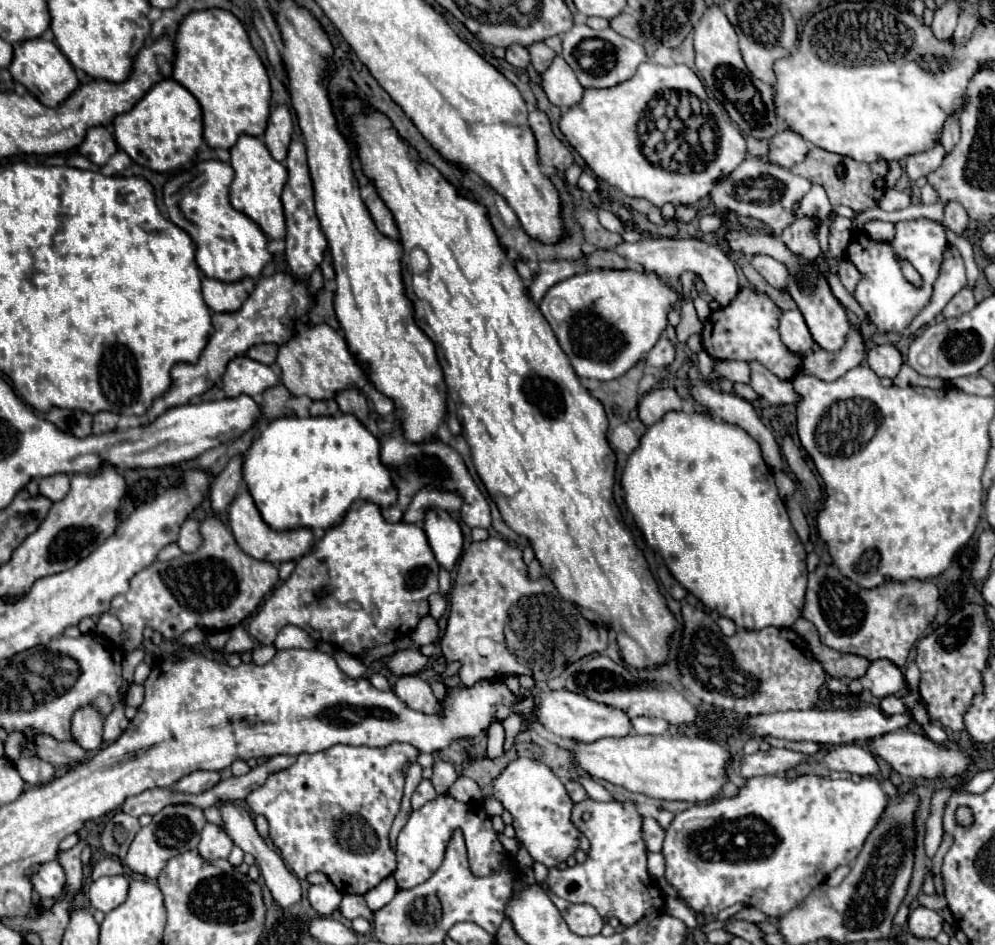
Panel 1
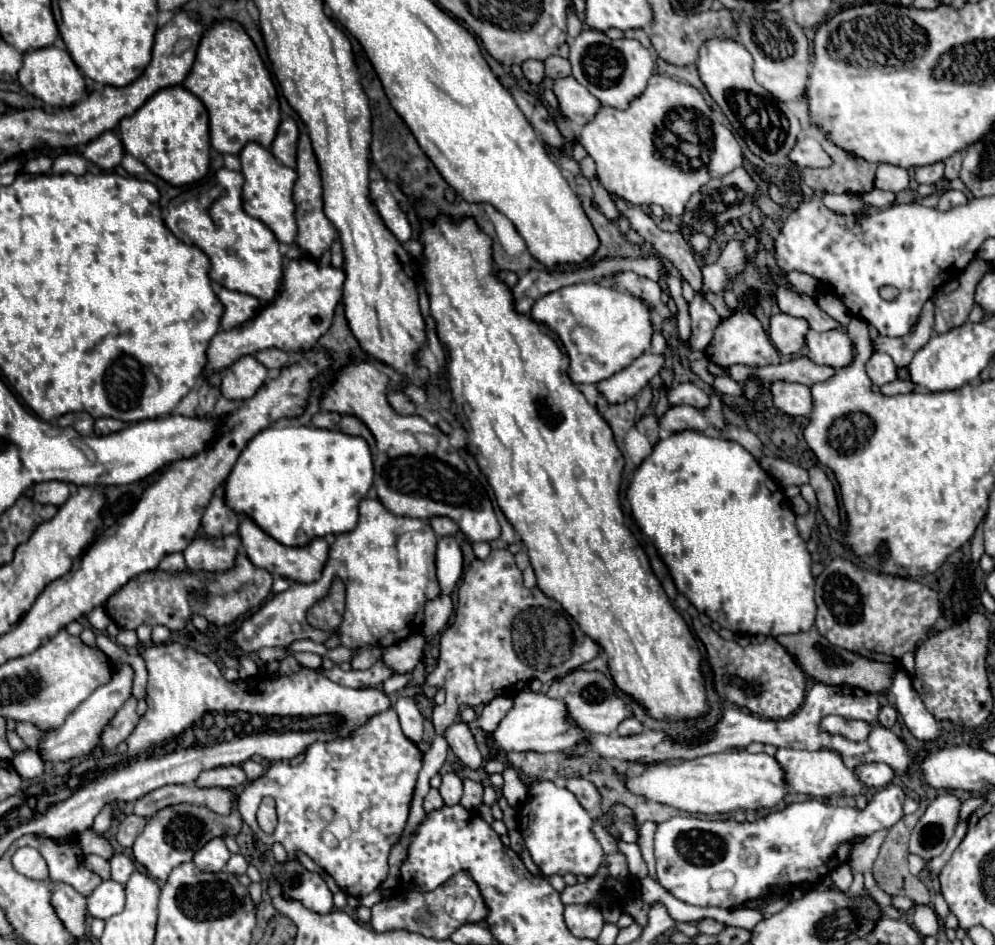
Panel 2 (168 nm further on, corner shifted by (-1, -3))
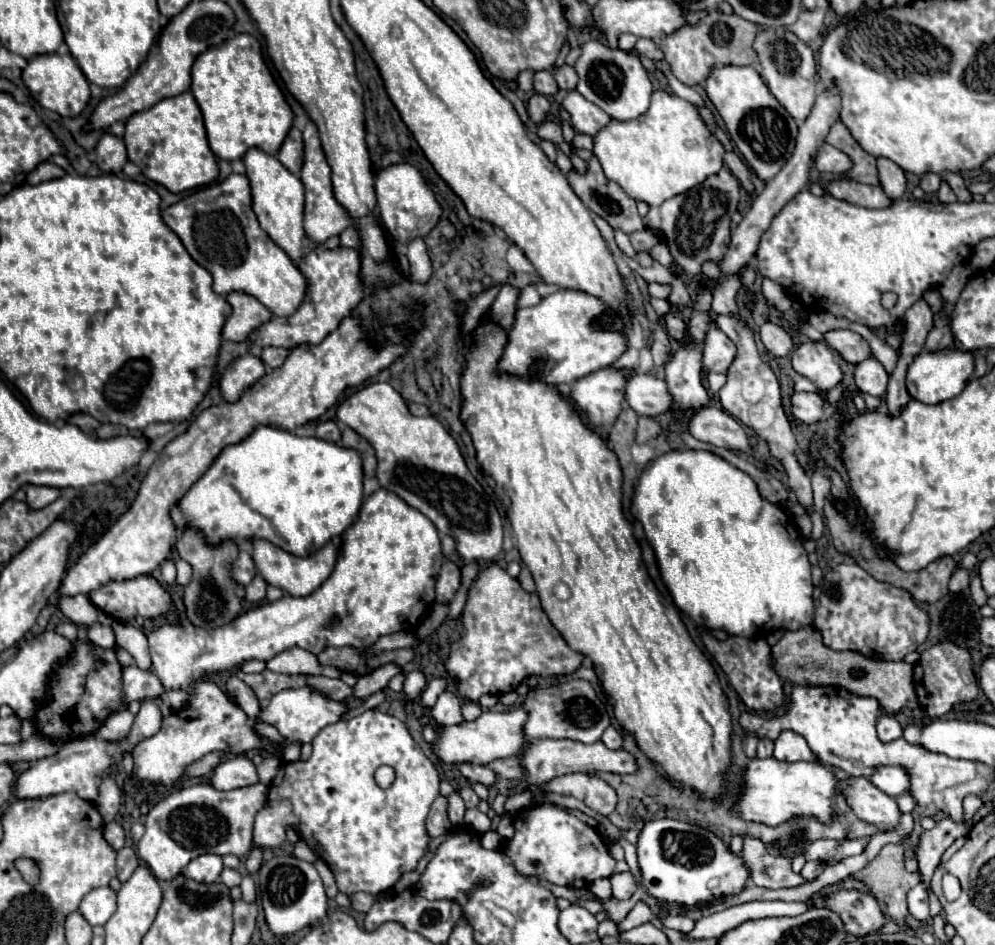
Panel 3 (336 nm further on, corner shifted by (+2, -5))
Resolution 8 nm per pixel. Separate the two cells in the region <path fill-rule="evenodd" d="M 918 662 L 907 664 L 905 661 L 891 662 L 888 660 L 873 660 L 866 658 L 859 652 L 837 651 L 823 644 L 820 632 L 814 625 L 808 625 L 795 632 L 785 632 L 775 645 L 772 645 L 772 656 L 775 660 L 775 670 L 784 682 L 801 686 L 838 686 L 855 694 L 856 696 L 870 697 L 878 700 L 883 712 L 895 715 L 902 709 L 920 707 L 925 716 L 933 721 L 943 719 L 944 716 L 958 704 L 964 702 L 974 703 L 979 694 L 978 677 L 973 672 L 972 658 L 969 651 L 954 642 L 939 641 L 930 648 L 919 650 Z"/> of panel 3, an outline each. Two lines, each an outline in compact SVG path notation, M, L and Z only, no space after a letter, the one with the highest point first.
M814 625L805 626L795 632L785 632L781 639L775 645L772 645L772 656L773 660L775 660L775 670L779 677L784 682L792 683L793 686L838 686L856 696L875 698L875 700L878 700L883 712L891 715L899 713L905 708L912 710L920 707L912 682L913 664L907 664L905 661L873 660L872 658L866 658L859 652L832 650L823 644L820 632L814 628Z
M939 641L930 648L919 650L920 658L914 664L912 682L916 699L925 716L933 721L944 716L958 704L974 703L979 694L978 677L973 672L969 651L954 642Z

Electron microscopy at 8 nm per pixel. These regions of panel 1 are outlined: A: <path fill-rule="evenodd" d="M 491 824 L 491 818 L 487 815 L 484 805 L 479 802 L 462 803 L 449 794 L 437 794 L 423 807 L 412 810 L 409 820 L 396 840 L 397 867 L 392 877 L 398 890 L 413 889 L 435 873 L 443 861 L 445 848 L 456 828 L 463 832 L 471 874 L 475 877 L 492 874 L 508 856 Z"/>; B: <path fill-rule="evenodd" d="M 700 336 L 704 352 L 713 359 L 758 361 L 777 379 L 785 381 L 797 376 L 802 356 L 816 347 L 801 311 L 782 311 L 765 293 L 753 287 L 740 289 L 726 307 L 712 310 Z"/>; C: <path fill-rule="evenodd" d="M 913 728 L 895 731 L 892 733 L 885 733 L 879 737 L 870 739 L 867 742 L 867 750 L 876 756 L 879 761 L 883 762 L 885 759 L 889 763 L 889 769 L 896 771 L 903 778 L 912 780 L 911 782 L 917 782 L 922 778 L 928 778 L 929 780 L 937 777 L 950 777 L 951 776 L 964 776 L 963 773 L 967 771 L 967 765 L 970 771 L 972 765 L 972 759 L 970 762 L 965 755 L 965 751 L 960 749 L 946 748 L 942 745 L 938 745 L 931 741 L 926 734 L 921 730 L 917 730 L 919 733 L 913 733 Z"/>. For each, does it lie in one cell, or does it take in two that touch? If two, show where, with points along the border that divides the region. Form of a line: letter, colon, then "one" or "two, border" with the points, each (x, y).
A: one
B: two, border (782, 311), (777, 323), (780, 339), (791, 350), (801, 356)
C: one

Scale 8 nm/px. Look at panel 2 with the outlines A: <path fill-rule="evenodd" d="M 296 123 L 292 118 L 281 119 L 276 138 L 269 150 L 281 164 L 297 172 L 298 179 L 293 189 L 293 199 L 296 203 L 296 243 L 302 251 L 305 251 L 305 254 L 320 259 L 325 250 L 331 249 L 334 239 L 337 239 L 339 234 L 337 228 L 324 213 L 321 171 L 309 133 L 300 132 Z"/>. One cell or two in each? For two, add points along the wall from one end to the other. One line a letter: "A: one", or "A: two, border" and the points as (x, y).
A: two, border (300, 132), (296, 145), (295, 169)

